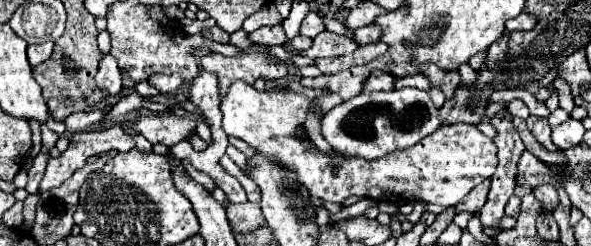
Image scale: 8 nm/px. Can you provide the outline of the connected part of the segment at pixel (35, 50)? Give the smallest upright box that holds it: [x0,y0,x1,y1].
[27,43,53,67]

